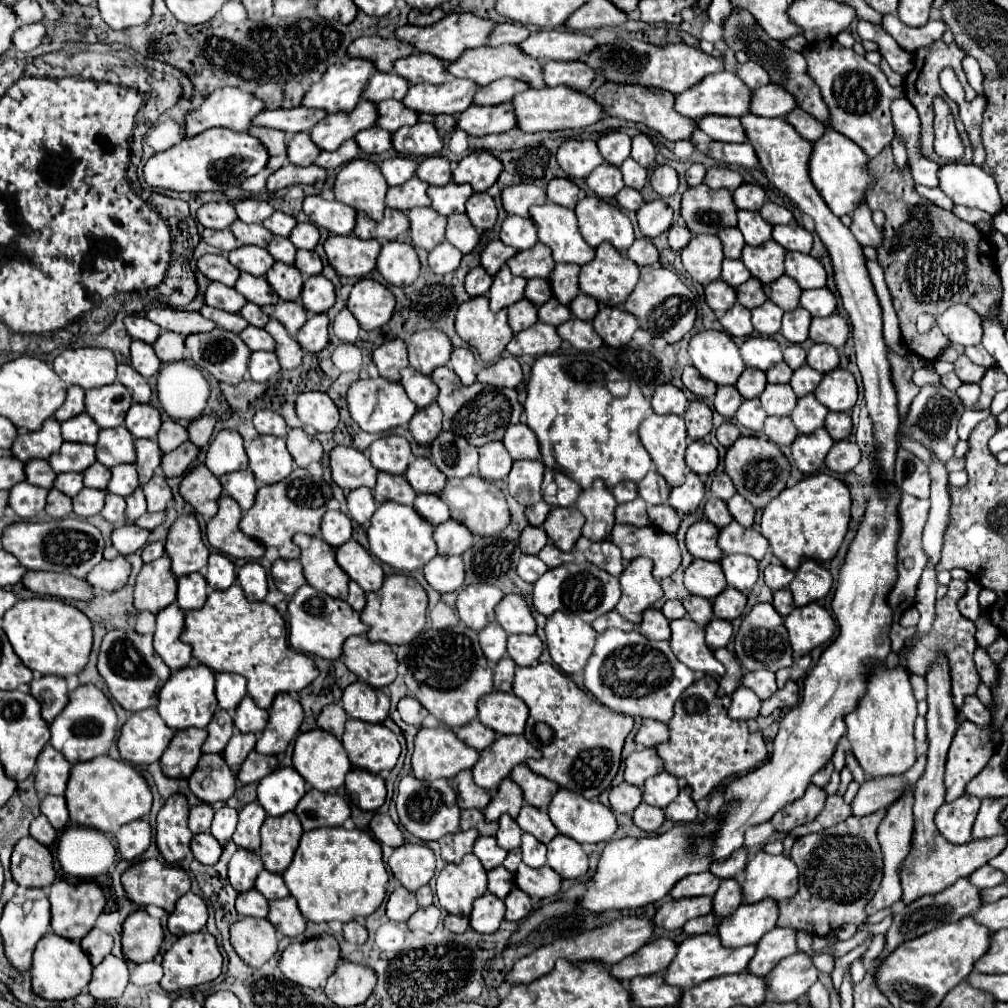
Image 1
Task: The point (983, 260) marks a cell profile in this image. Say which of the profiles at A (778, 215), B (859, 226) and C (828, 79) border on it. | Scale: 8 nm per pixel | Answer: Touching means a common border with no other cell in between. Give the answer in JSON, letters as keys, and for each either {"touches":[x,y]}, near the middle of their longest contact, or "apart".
{"A":"apart","B":{"touches":[882,240]},"C":{"touches":[881,151]}}

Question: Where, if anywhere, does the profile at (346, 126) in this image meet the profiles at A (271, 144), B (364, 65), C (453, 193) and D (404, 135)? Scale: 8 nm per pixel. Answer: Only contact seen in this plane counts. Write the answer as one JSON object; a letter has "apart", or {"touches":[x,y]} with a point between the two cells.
{"A":"apart","B":{"touches":[346,110]},"C":"apart","D":"apart"}

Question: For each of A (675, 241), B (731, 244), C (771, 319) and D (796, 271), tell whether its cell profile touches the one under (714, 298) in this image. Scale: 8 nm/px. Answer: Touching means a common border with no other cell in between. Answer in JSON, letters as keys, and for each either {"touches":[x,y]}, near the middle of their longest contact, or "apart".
{"A":"apart","B":"apart","C":"apart","D":"apart"}

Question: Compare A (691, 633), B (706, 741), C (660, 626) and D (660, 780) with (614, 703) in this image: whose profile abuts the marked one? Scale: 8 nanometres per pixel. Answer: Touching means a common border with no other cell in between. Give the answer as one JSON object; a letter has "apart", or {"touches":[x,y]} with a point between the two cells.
{"A":{"touches":[677,658]},"B":{"touches":[677,699]},"C":{"touches":[650,638]},"D":"apart"}

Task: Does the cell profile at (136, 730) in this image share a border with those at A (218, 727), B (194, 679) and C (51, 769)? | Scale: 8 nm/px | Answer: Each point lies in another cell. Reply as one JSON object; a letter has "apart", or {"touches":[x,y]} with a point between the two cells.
{"A":"apart","B":{"touches":[164,720]},"C":"apart"}

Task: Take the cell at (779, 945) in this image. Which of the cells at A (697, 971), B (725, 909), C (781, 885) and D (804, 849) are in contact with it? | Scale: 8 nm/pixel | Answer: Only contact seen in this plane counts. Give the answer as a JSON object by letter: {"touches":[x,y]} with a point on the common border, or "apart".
{"A":{"touches":[752,956]},"B":"apart","C":"apart","D":{"touches":[787,926]}}

